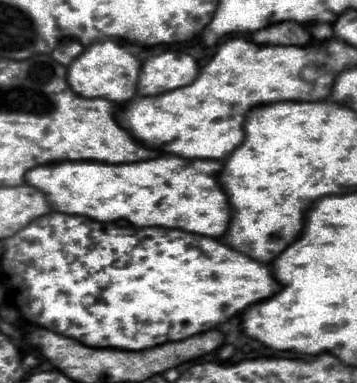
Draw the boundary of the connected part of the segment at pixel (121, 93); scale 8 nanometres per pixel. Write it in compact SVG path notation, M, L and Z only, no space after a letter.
M94 42L88 48L84 48L84 52L68 66L68 84L76 94L84 98L106 98L116 104L126 104L136 98L140 68L140 60L126 52L118 42Z

